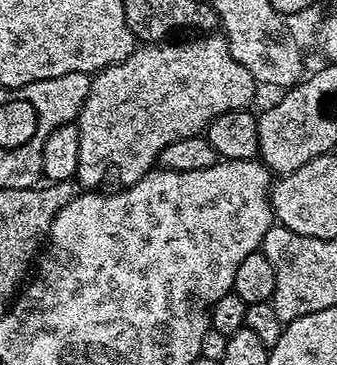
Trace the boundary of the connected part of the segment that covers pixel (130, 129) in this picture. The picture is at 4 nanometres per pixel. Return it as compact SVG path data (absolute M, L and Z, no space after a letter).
M204 33L200 39L188 39L185 43L161 41L137 46L126 61L97 71L91 76L90 93L78 116L78 169L76 179L81 188L100 189L107 179L117 179L117 184L136 183L148 171L157 166L162 149L174 141L201 134L222 113L251 108L256 95L256 78L234 57L228 41L220 33Z

